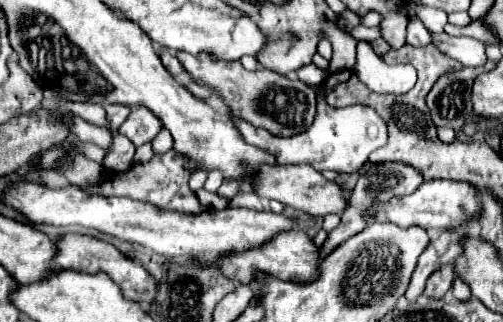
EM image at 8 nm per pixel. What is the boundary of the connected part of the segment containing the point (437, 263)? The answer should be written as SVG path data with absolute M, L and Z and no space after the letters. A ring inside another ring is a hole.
M450 229L444 231L436 241L430 243L430 247L420 255L418 265L414 269L414 275L410 277L410 285L404 293L408 301L416 301L416 297L424 291L424 285L432 271L440 269L446 263L452 263L462 253L462 229Z

